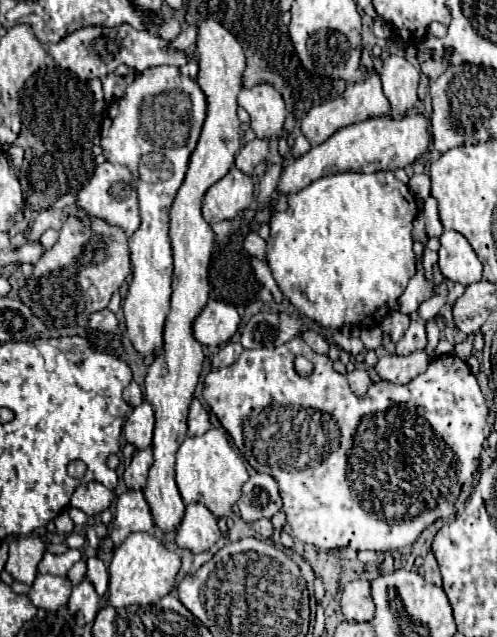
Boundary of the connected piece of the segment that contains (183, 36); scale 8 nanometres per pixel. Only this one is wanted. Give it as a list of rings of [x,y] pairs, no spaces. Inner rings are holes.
[[[197,25],[188,26],[186,31],[183,30],[174,42],[170,42],[170,44],[172,44],[172,46],[176,46],[178,50],[186,50],[196,42],[197,32]]]

